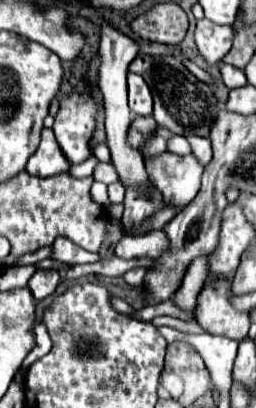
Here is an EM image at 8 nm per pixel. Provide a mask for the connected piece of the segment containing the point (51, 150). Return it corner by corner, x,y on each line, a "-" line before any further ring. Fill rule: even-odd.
43,128
41,144
39,144
37,152
29,158
25,170
31,176
53,176
53,174
69,172
69,168
71,168
71,164
65,158
65,154
61,152
53,130
51,128

